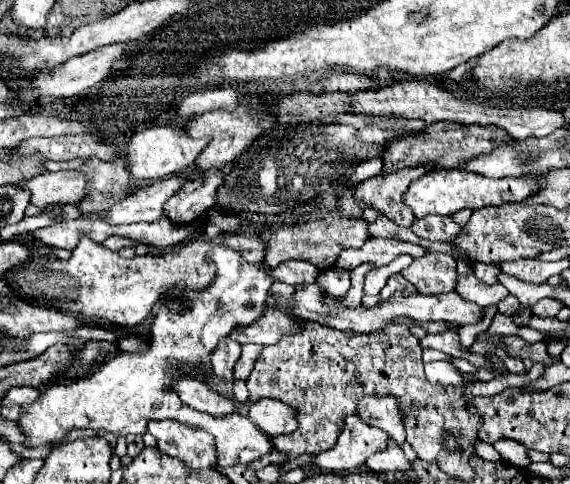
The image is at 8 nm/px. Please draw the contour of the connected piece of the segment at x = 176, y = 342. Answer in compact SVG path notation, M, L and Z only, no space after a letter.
M220 238L220 242L214 246L210 258L218 268L216 282L200 292L184 290L180 286L174 288L174 292L182 296L192 310L186 314L174 314L162 306L154 316L154 324L150 326L150 350L138 354L120 352L118 356L104 362L92 376L70 384L48 386L40 392L34 404L22 406L20 418L16 422L20 432L26 436L26 448L58 444L74 428L94 432L106 430L116 436L128 436L144 434L150 420L178 420L214 436L220 466L248 464L272 452L272 442L252 424L250 418L206 416L204 412L182 404L174 392L166 392L166 386L172 386L176 378L184 376L182 370L168 366L168 358L176 358L200 368L202 358L212 354L222 336L230 334L236 326L250 326L264 316L264 300L274 282L270 270L258 270L240 260L238 252L226 250L224 238Z

